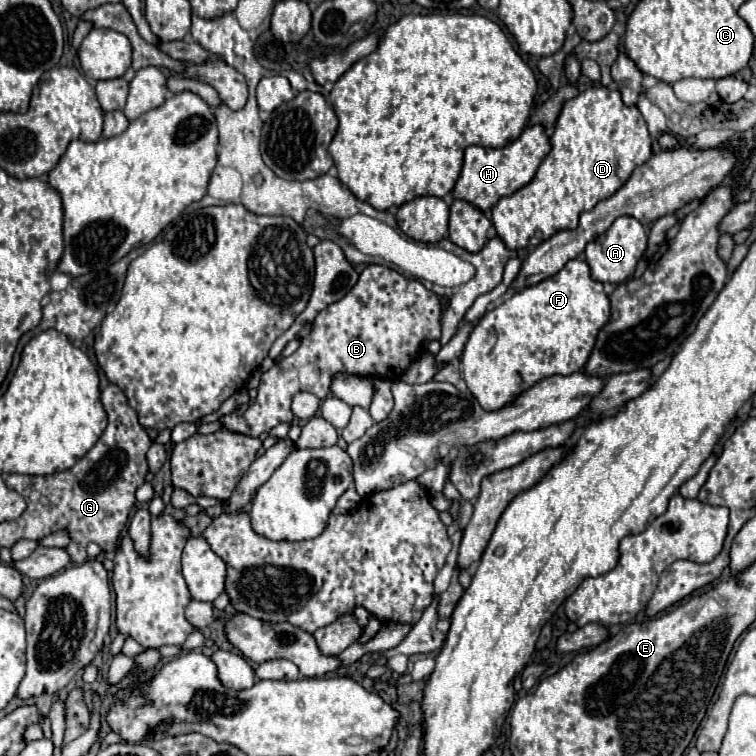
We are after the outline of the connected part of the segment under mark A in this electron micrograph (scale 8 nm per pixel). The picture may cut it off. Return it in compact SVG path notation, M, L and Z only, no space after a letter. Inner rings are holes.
M619 216L611 228L601 234L595 242L589 242L585 248L585 262L591 268L591 278L597 282L611 282L611 284L621 284L629 280L635 272L637 262L647 250L647 234L641 222L637 222L631 216Z

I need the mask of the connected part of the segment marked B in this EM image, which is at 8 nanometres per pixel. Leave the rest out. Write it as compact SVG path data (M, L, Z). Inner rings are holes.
M371 264L361 272L347 296L319 312L299 348L289 358L275 362L275 366L261 376L259 394L247 404L245 412L223 416L221 422L233 432L261 436L293 418L291 400L297 392L311 392L323 400L331 394L331 380L339 372L399 380L421 354L423 344L439 338L441 302L437 294L427 290L419 280L407 278L397 270Z

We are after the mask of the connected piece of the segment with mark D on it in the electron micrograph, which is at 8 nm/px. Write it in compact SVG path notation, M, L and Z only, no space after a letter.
M605 86L589 88L565 102L555 132L551 136L551 152L545 156L539 172L527 186L519 188L511 196L499 198L491 214L493 226L509 250L535 248L561 230L575 230L579 224L579 214L591 210L597 202L613 196L627 182L635 166L645 164L649 156L651 138L641 112L635 106L625 106L619 90L609 90Z

